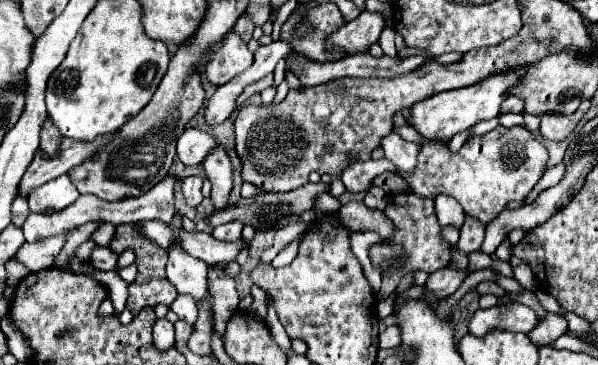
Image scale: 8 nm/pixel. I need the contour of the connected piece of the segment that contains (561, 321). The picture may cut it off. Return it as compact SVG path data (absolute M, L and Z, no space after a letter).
M547 314L539 322L539 326L535 326L529 332L529 338L535 346L543 348L543 346L551 346L565 332L567 332L567 320L563 316L557 316L557 314Z

